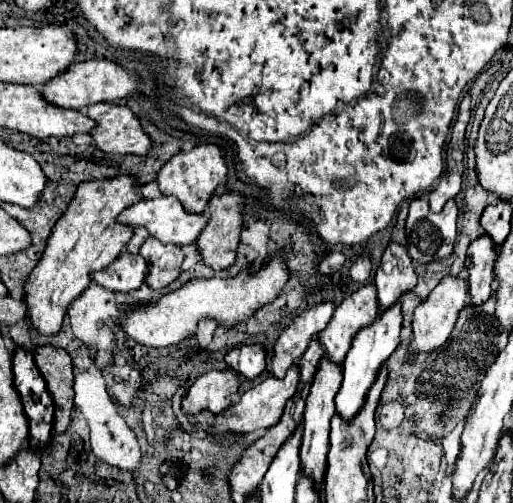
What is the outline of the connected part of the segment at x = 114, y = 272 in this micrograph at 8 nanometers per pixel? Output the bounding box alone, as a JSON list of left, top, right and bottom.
[92,251,148,293]

